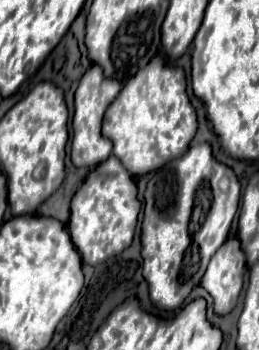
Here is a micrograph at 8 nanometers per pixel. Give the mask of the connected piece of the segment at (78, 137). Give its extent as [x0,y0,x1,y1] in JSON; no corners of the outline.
[72,65,122,167]

